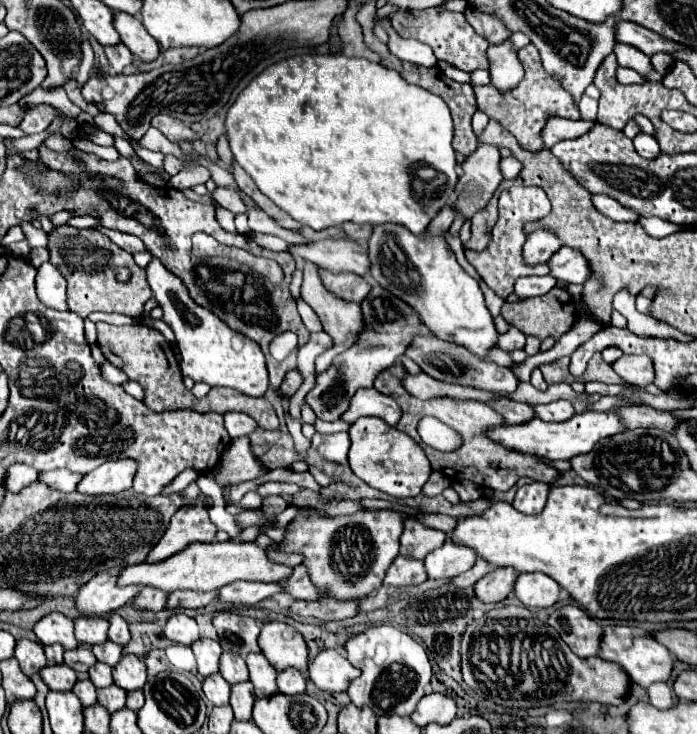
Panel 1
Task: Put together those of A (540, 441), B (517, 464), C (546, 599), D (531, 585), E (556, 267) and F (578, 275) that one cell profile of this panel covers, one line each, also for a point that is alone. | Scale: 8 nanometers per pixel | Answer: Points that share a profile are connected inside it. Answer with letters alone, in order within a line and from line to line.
A
B
C D
E F

